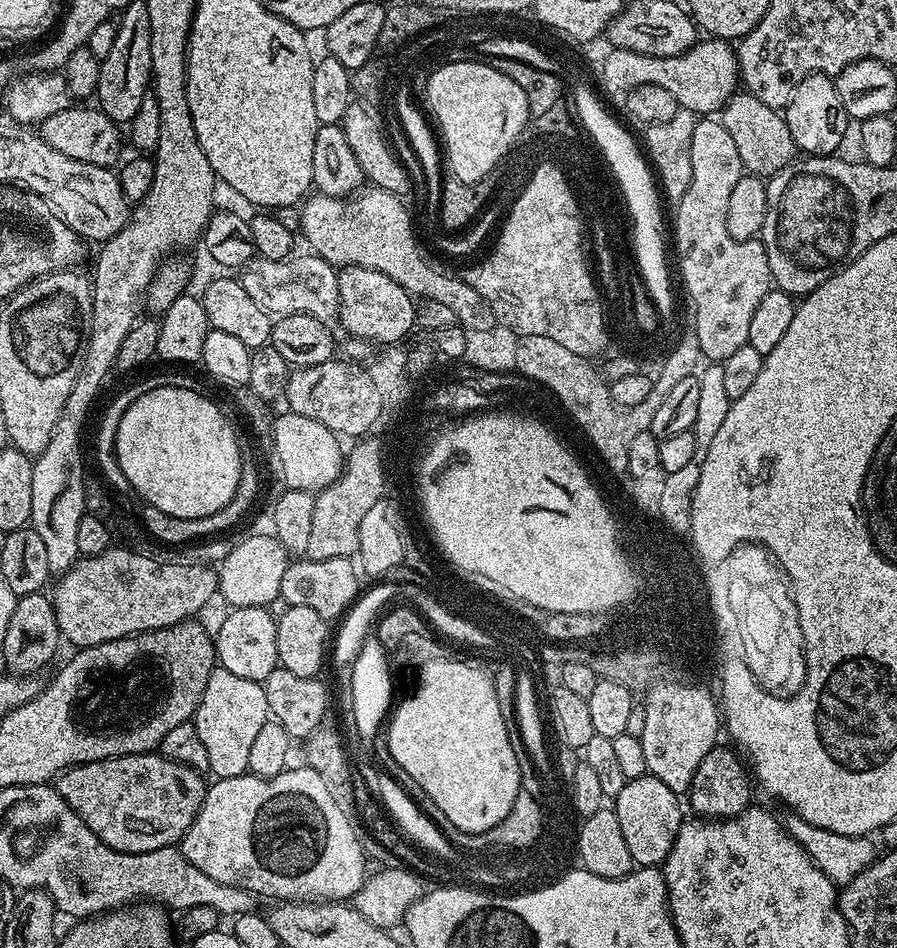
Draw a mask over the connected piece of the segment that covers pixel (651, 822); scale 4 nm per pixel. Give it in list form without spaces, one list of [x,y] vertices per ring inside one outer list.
[[[650,775],[625,780],[620,785],[618,794],[614,798],[614,811],[618,818],[618,826],[622,829],[622,838],[626,842],[627,848],[630,849],[633,865],[641,868],[654,868],[663,865],[665,858],[674,846],[674,838],[682,823],[680,800],[681,797],[674,790],[670,790],[670,786],[665,786],[662,782],[658,782],[658,778]]]

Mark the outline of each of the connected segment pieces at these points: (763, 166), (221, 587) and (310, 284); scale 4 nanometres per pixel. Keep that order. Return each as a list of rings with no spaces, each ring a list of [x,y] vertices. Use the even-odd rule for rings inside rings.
[[[746,90],[737,91],[729,98],[721,109],[720,121],[729,131],[745,171],[751,175],[771,178],[775,172],[797,159],[798,149],[783,115],[777,109],[754,98]]]
[[[274,534],[268,536],[248,536],[241,544],[236,544],[224,556],[218,567],[218,596],[232,608],[246,606],[272,606],[280,600],[282,574],[290,562],[288,552],[278,542]]]
[[[293,254],[287,260],[261,260],[253,258],[244,265],[238,279],[241,286],[273,318],[290,314],[310,314],[325,322],[337,319],[340,310],[338,272],[330,262],[320,256]]]

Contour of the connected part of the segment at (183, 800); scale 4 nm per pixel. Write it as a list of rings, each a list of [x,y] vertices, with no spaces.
[[[158,752],[112,756],[68,768],[56,780],[57,792],[90,830],[122,853],[149,853],[183,840],[200,813],[207,781],[197,769],[166,759]]]

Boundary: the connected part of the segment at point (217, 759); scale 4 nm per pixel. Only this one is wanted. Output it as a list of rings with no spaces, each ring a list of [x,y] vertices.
[[[219,666],[213,668],[194,717],[198,738],[206,746],[207,771],[216,778],[245,775],[254,738],[269,720],[266,690],[261,681],[238,678],[238,674],[230,674],[230,670]]]

